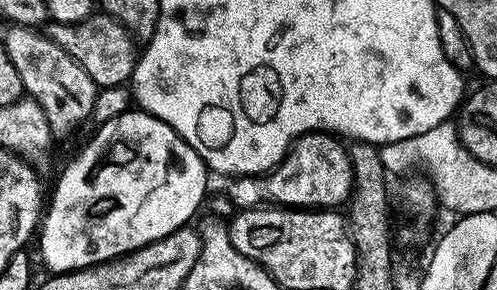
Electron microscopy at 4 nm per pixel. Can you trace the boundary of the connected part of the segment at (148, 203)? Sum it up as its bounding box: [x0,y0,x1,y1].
[40,109,210,274]

